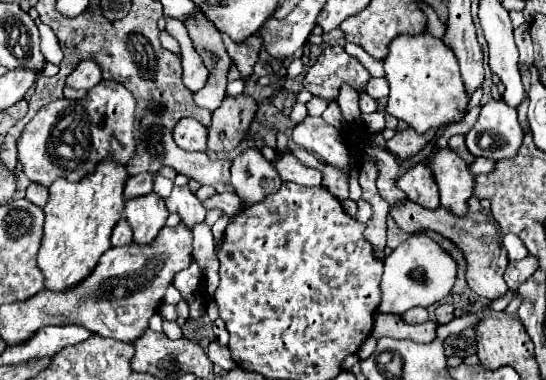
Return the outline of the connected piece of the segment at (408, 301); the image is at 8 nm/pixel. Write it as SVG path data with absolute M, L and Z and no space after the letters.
M412 234L404 240L386 260L384 260L384 276L382 276L382 302L380 312L404 314L414 306L428 308L434 302L440 302L452 290L456 282L458 262L448 254L438 242L434 242L426 234Z

